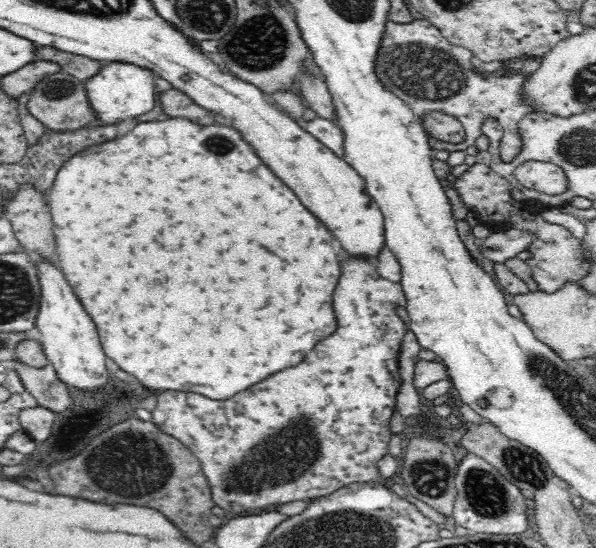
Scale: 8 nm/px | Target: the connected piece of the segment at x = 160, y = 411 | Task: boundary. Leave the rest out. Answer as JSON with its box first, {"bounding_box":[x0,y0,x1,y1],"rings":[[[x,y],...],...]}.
{"bounding_box":[153,253,411,513],"rings":[[[347,253],[345,259],[341,261],[341,277],[339,283],[335,287],[333,293],[333,309],[335,309],[335,319],[337,319],[337,329],[323,341],[319,341],[305,357],[301,363],[297,363],[295,367],[287,367],[275,375],[269,375],[267,379],[263,379],[261,383],[251,385],[249,389],[229,397],[229,399],[209,399],[201,393],[191,393],[191,391],[175,391],[175,389],[167,389],[163,393],[159,393],[157,397],[157,407],[153,409],[153,421],[155,425],[159,425],[165,433],[171,433],[175,437],[179,437],[179,441],[183,441],[183,445],[187,445],[197,459],[203,465],[203,475],[207,477],[211,489],[213,489],[213,499],[215,503],[231,513],[245,513],[249,509],[263,509],[269,505],[283,505],[283,503],[291,503],[291,501],[299,501],[299,499],[323,499],[343,487],[349,485],[365,485],[365,483],[381,483],[385,485],[387,481],[383,481],[381,477],[381,469],[379,469],[379,459],[383,453],[387,453],[389,449],[389,441],[393,437],[391,433],[391,419],[393,413],[397,411],[397,391],[401,385],[401,353],[403,353],[403,339],[407,337],[407,333],[411,331],[409,323],[405,321],[407,313],[407,291],[403,289],[401,283],[391,283],[387,279],[383,279],[379,275],[379,267],[377,267],[377,257],[371,253]]]}

